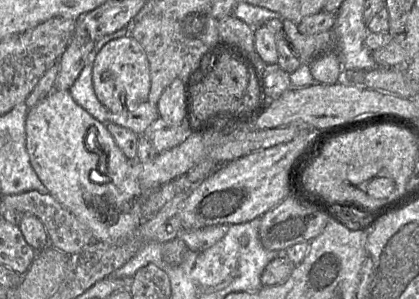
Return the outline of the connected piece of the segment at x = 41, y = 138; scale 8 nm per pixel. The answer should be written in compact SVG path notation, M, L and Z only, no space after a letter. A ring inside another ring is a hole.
M68 90L52 91L28 110L25 122L26 149L38 178L63 207L86 225L97 242L120 244L141 225L144 192L134 178L131 161L125 157L106 125L78 105Z

